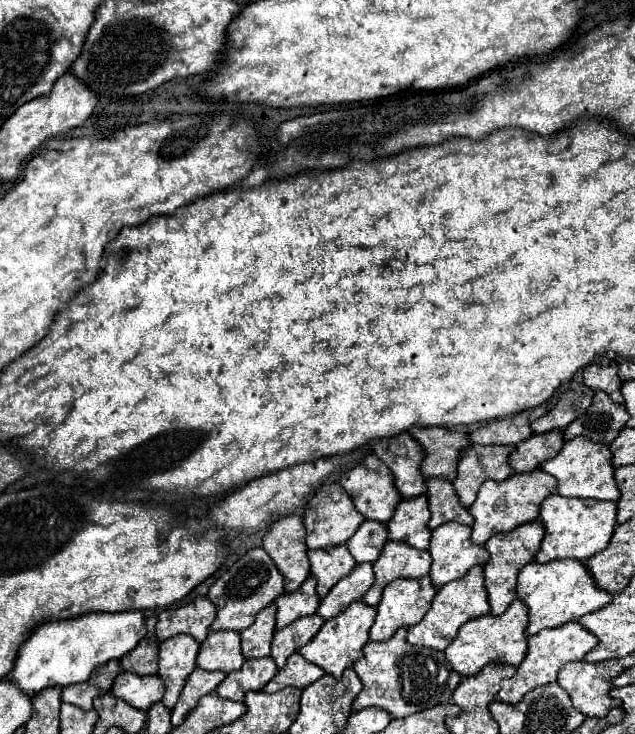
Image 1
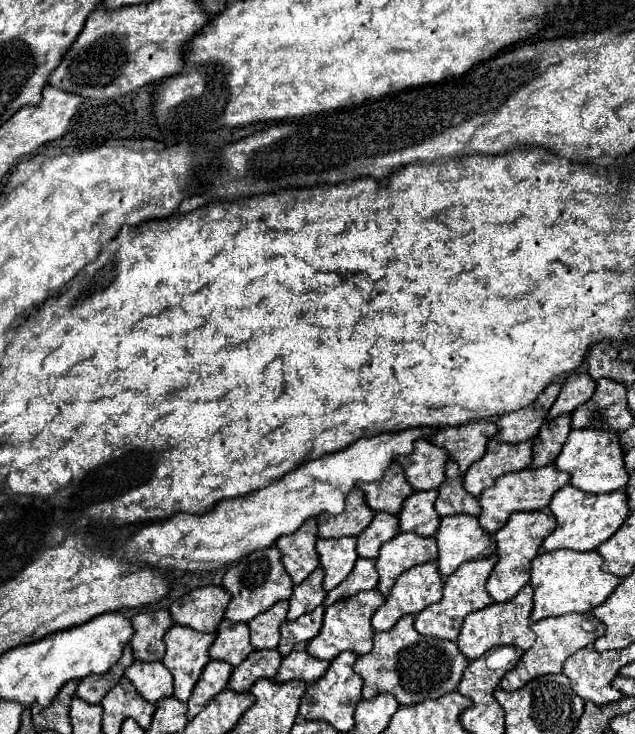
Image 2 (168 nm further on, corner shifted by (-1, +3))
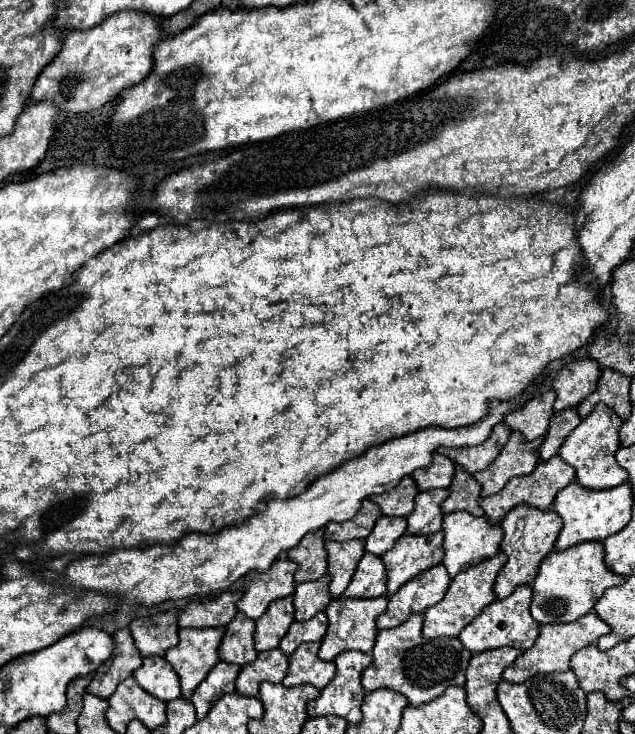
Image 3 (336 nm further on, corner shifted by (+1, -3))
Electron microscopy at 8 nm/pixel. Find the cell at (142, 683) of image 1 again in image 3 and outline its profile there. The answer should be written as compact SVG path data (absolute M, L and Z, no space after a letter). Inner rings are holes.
M158 655L146 657L142 667L134 671L134 679L142 689L146 689L150 695L162 701L172 701L182 695L180 679L164 657L158 657Z

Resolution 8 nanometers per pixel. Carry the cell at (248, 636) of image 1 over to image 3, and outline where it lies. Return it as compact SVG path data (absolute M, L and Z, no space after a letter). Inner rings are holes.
M282 597L270 603L266 613L256 621L256 651L270 651L280 645L288 627L294 623L292 597Z

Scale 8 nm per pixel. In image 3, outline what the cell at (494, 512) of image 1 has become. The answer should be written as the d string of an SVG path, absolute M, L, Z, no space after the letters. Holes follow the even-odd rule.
M554 455L554 457L548 459L548 461L540 461L538 467L536 467L530 475L520 475L520 477L510 479L500 493L480 499L480 507L484 509L486 517L488 517L492 523L502 521L504 515L506 515L510 509L514 509L516 505L520 505L520 503L526 503L526 505L532 505L532 507L538 507L538 509L550 509L550 505L554 503L556 493L558 493L560 489L564 489L568 483L572 483L574 477L576 477L574 467L570 467L570 465L564 463L558 455Z

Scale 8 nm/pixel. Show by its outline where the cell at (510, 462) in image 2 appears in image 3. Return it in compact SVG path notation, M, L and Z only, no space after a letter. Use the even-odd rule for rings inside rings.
M512 431L498 459L494 459L490 467L474 473L476 481L482 485L482 497L498 493L512 477L532 473L540 459L540 455L536 455L536 447L540 447L542 441L544 437L526 441L518 431Z

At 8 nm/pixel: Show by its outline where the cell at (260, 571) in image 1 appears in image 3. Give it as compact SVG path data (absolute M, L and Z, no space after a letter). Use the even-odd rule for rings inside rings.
M276 559L268 571L250 571L244 577L244 597L238 601L238 609L250 619L258 619L266 607L294 593L294 573L298 565L290 559Z

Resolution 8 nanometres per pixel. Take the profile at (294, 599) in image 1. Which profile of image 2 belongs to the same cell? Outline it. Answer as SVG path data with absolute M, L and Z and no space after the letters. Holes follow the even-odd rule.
M318 567L306 581L302 581L300 585L294 587L294 593L290 595L290 609L286 615L286 621L294 621L304 613L314 611L318 605L322 605L326 591L322 589L322 577L324 571Z

